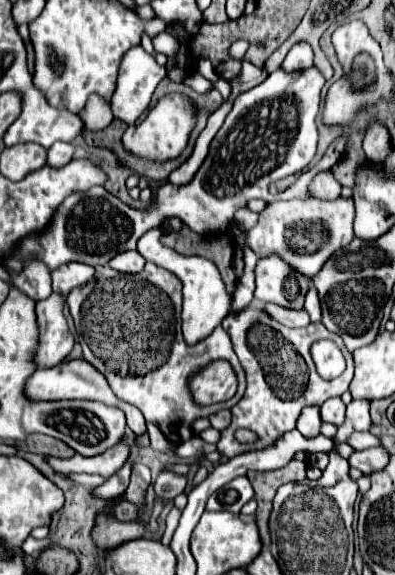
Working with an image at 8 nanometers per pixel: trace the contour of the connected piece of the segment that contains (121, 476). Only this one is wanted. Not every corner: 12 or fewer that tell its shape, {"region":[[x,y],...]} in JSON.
{"region":[[123,465],[95,493],[105,501],[123,495],[131,465]]}

